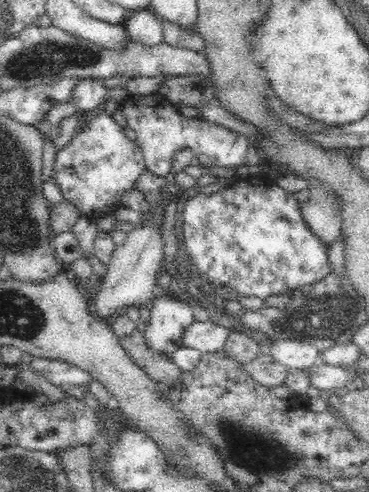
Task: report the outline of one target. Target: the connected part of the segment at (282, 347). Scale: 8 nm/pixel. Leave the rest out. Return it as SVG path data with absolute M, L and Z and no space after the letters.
M297 339L272 341L271 356L281 365L290 369L307 370L320 359L320 349L313 342Z

